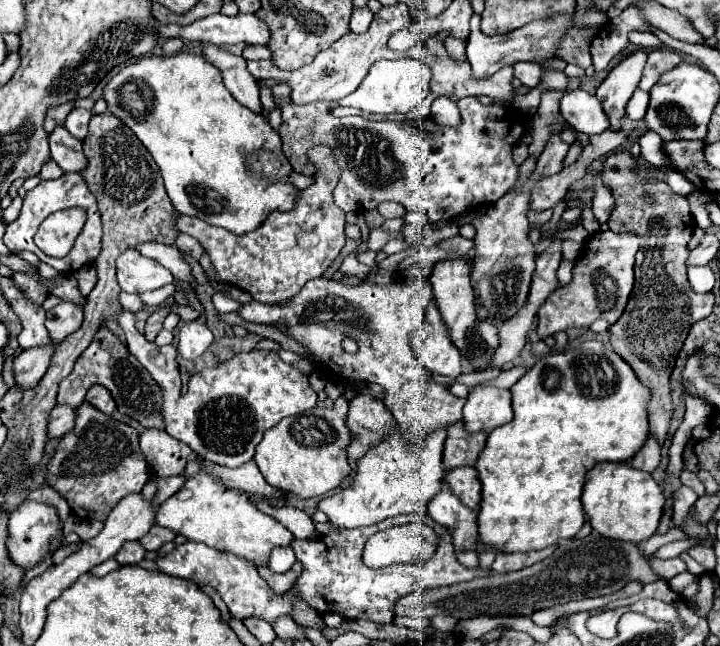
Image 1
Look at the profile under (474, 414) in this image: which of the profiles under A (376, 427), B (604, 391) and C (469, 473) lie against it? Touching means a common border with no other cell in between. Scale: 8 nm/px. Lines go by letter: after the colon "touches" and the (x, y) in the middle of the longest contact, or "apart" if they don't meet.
A: apart
B: touches (512, 411)
C: apart

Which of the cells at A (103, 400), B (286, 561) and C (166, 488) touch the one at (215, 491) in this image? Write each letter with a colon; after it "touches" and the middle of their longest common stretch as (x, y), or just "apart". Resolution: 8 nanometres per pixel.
A: apart
B: touches (271, 551)
C: touches (173, 493)

